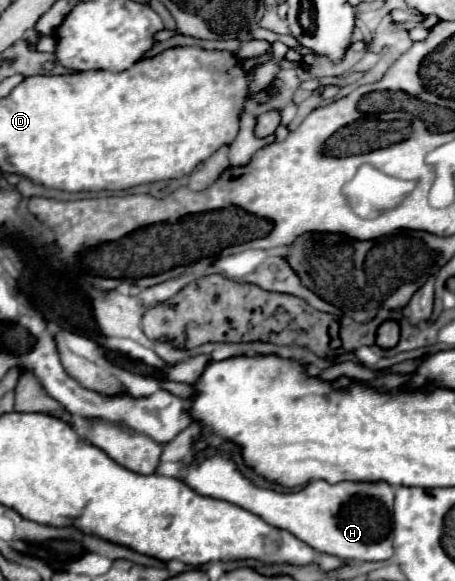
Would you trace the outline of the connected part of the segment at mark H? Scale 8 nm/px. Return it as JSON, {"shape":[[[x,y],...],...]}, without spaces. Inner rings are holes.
{"shape":[[[228,453],[214,455],[210,459],[204,459],[202,463],[184,463],[184,483],[190,485],[196,493],[222,499],[228,503],[234,503],[258,517],[262,517],[268,525],[274,525],[278,529],[286,529],[294,533],[300,541],[310,545],[312,549],[342,557],[346,561],[388,561],[394,555],[392,547],[392,503],[394,503],[394,489],[388,483],[354,483],[354,481],[342,481],[342,483],[326,483],[326,481],[310,481],[304,489],[296,493],[276,493],[272,489],[262,489],[252,485],[234,465]]]}

